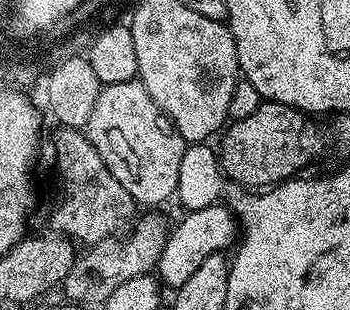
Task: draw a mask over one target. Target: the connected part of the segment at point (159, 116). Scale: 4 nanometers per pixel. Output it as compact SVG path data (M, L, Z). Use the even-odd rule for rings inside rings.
M142 81L103 85L84 132L92 147L100 151L100 159L104 159L108 171L120 179L120 187L124 187L139 206L158 207L154 205L177 194L180 159L184 159L188 142L171 123L170 116L148 95Z

